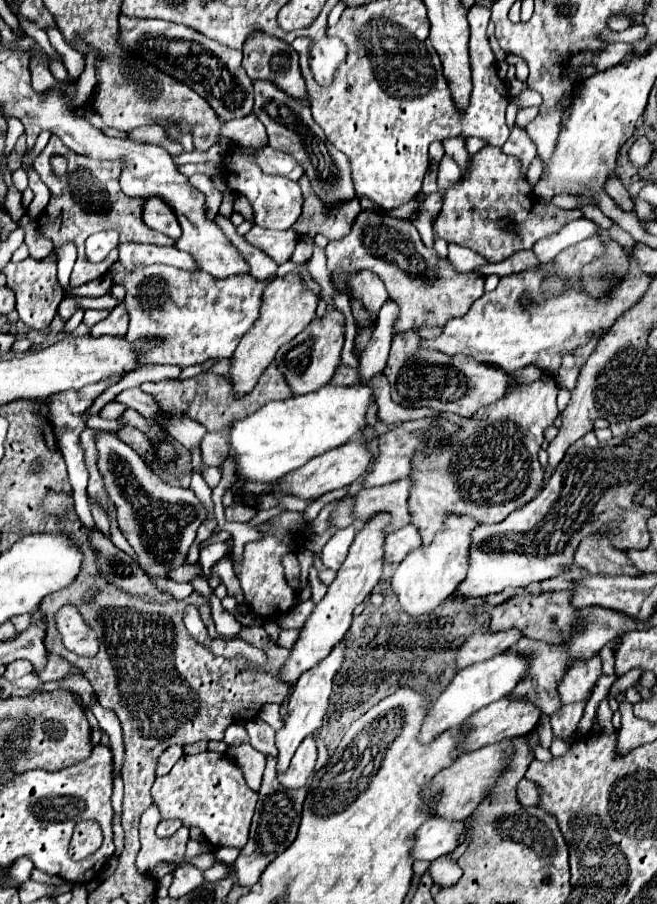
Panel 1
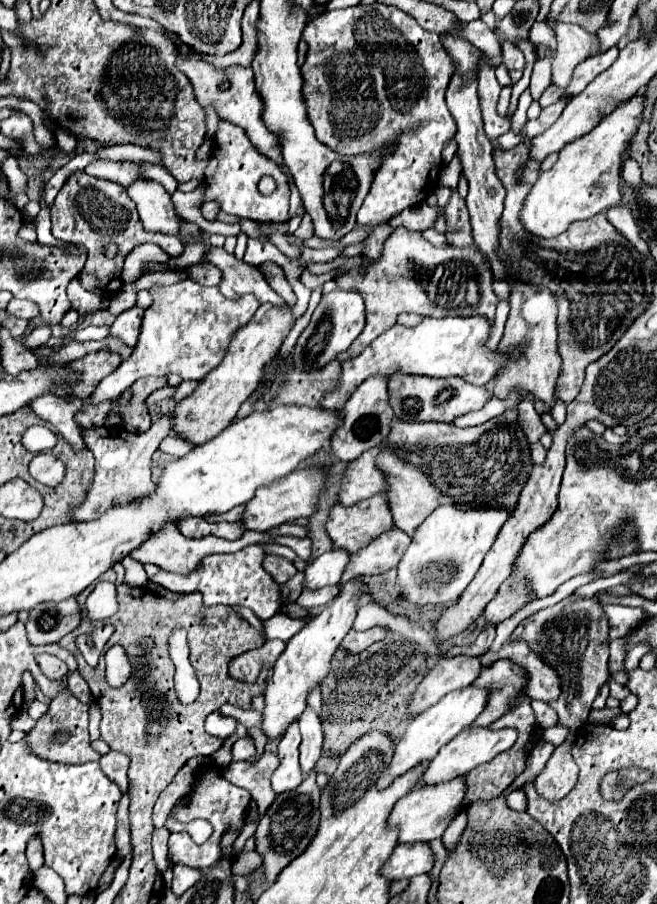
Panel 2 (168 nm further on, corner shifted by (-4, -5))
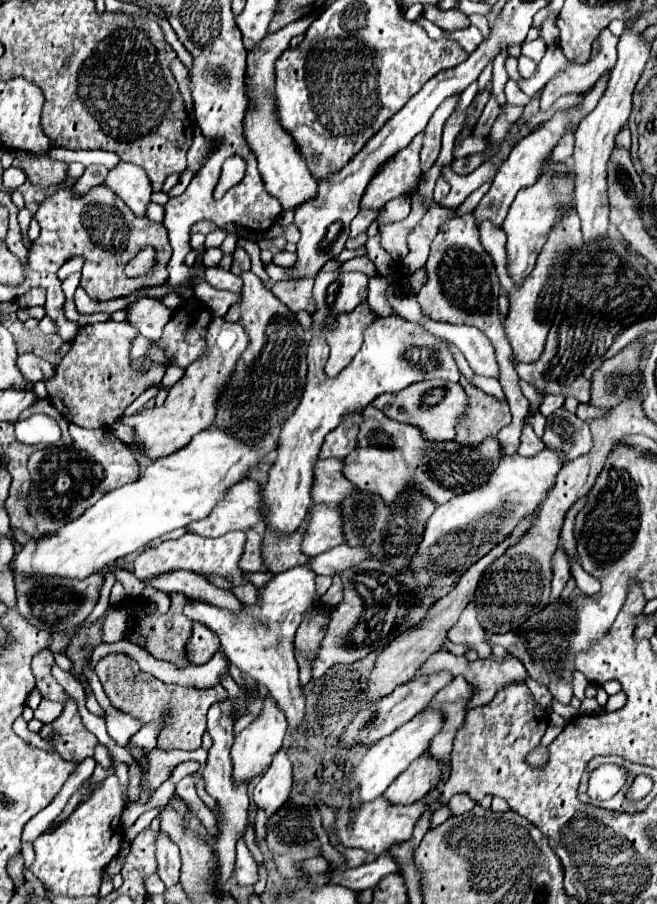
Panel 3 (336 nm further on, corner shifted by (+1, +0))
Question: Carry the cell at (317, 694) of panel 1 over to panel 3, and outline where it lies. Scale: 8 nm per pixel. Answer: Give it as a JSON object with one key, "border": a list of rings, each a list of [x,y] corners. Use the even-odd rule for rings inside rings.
{"border":[[[282,747],[276,755],[258,785],[252,791],[252,799],[258,807],[266,811],[270,817],[276,809],[280,809],[290,797],[292,789],[292,763],[288,759],[288,749]]]}

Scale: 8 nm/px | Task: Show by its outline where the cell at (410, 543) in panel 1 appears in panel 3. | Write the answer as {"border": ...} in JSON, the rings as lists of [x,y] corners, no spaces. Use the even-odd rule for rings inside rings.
{"border":[[[344,543],[326,553],[320,553],[318,557],[312,557],[312,569],[316,571],[316,575],[334,577],[336,573],[344,573],[346,569],[360,565],[366,559],[370,559],[370,547],[358,545],[358,549],[354,549]]]}

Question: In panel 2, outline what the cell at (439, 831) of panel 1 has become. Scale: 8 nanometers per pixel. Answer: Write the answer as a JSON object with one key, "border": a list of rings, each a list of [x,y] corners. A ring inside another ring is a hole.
{"border":[[[399,844],[389,860],[383,864],[379,874],[389,882],[413,878],[417,874],[427,874],[433,868],[433,852],[429,844]]]}

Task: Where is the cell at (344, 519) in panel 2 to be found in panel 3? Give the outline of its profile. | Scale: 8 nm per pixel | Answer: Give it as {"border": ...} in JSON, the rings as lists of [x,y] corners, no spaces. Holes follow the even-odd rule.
{"border":[[[314,505],[310,513],[310,527],[306,529],[306,537],[302,541],[302,551],[310,557],[324,553],[336,545],[342,545],[346,539],[342,537],[342,509]]]}

